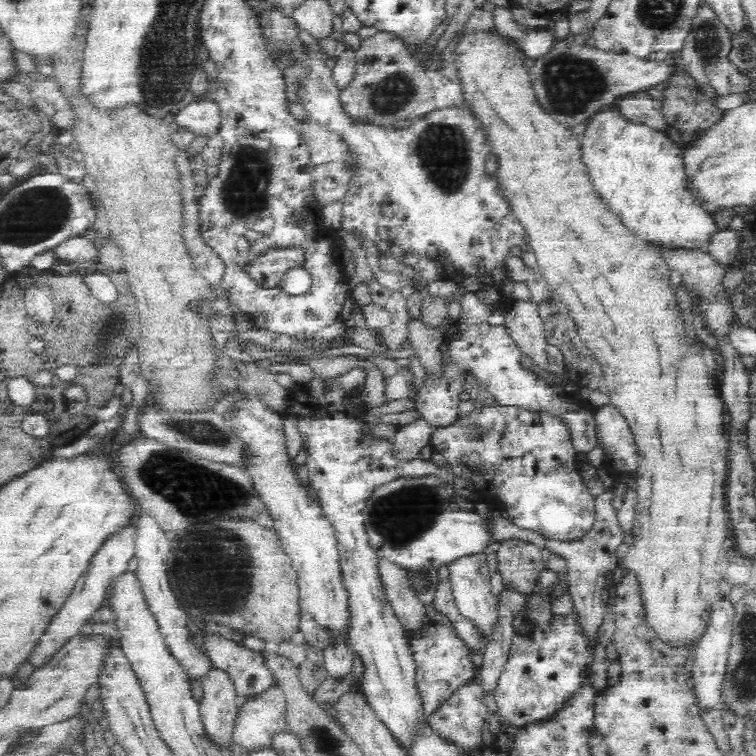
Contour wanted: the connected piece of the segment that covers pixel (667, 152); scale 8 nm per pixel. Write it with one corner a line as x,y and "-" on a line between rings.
609,107
600,110
587,120
581,140
581,159
586,165
590,182
602,202
624,222
626,228
634,232
634,236
646,244
660,246
668,250
706,250
713,236
718,232
712,220
712,214
706,212
696,200
692,190
688,188
686,170
681,144
668,138
667,132
650,128
645,124
634,124
624,121
618,109

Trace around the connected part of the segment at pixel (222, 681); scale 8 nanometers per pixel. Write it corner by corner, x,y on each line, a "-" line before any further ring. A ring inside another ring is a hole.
213,663
200,682
203,700
199,707
205,731
224,751
225,741
232,737
240,699
229,674

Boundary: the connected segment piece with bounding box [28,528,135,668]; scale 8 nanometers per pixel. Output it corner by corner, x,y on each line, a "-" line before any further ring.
122,528
116,534
112,534
92,556
88,572
82,574
82,578
76,582
76,588
72,590
70,598
64,602
62,610
54,616
50,626
46,628
46,634
39,638
38,646
31,652
29,662
37,668
48,662
49,657
54,656
60,648
66,644
66,641
72,636
81,632
84,625
92,623
92,616
96,610
105,605
105,597
108,591
109,581
114,576
126,572
130,560
135,557
135,530
134,528

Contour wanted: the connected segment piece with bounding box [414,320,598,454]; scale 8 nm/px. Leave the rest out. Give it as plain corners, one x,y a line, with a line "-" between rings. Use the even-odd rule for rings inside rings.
458,320
458,333
450,337
445,334
446,348
441,351
442,368
440,374
426,374
424,384
414,392
415,408
420,416
432,427
447,427
459,419
460,394
465,391
467,380
474,377
480,381
498,405
523,406
530,410
547,409
556,416
562,416
571,432
571,439
577,454
590,452
597,444
595,431
595,409
583,401
562,401
546,379
538,377
520,365
522,352
510,336
505,325
492,325
487,322
468,324

